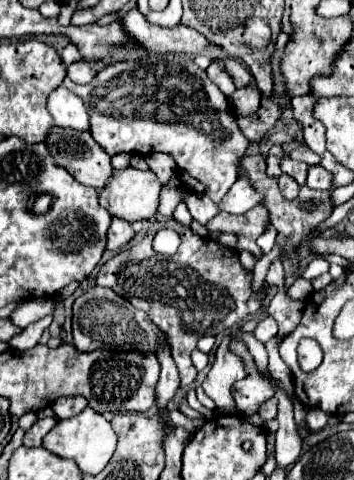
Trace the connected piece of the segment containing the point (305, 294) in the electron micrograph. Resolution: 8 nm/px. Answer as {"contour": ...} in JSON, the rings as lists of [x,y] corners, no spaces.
{"contour":[[[299,278],[293,285],[287,288],[286,293],[292,299],[306,300],[313,291],[311,282]]]}

